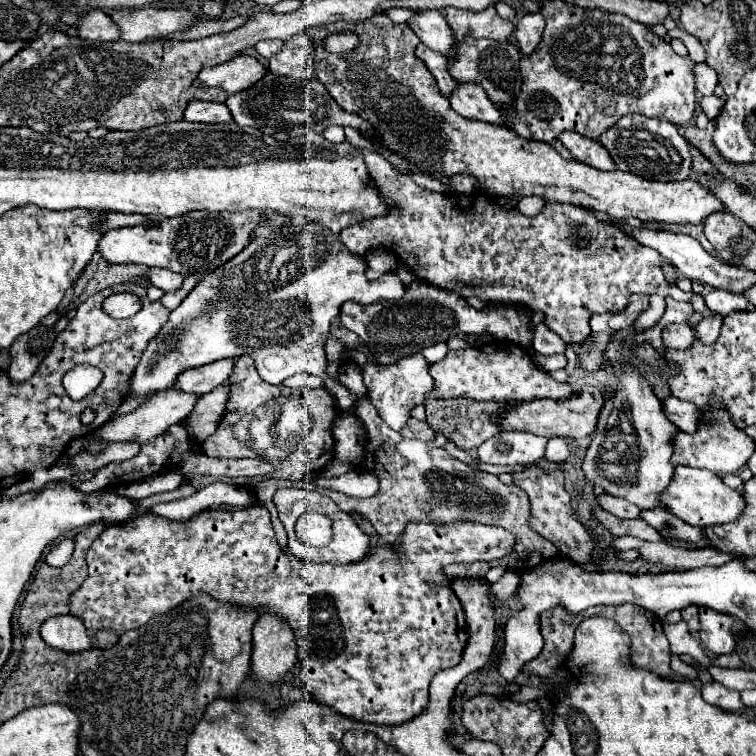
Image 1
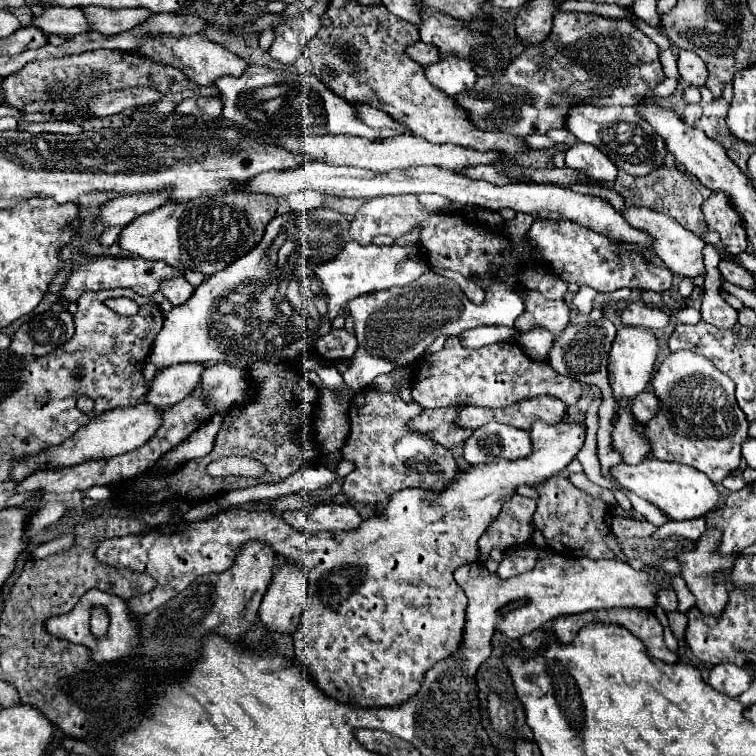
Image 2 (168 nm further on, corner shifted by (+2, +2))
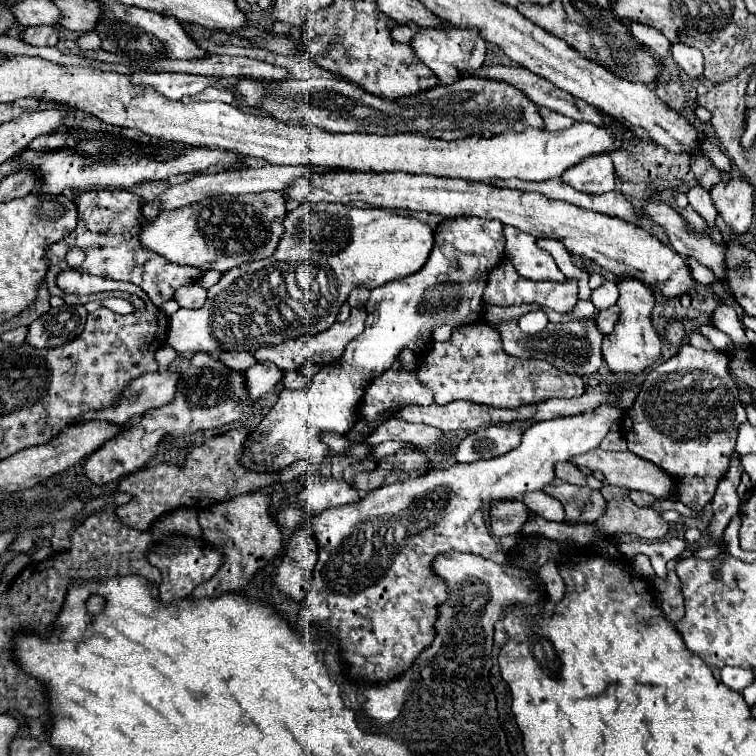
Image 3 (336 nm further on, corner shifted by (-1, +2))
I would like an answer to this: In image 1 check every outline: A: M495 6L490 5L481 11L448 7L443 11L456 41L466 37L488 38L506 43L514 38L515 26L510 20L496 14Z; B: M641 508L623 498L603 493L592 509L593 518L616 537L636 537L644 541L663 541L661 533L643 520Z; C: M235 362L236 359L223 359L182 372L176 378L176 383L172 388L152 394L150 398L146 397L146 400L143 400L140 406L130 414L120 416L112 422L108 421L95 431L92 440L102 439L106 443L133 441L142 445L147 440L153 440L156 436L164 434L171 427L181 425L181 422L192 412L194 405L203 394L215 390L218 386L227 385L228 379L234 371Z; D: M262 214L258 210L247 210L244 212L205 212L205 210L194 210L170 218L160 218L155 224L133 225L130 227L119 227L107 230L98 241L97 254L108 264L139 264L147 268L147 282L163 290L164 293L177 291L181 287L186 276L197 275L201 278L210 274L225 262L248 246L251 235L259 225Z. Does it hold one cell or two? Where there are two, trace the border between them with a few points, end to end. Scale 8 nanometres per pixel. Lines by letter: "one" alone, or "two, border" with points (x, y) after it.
A: one
B: two, border (597, 503), (604, 510), (622, 519), (641, 517)
C: two, border (173, 387), (184, 391), (193, 391), (200, 396)
D: two, border (147, 268), (149, 266), (166, 267), (172, 271), (179, 272), (184, 277)

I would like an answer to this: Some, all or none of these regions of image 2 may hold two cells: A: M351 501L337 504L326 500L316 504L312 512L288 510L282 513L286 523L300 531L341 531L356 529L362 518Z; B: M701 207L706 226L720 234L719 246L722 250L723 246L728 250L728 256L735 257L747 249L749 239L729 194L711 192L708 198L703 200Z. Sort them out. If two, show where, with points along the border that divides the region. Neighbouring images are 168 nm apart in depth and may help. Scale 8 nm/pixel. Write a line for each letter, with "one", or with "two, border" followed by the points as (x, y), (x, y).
A: one
B: one

